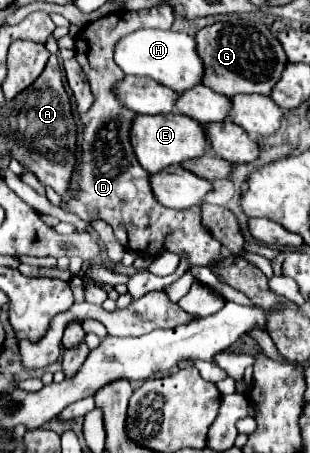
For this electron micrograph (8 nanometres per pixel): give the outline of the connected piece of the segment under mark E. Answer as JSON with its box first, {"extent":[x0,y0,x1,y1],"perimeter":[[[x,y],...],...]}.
{"extent":[130,112,208,174],"perimeter":[[[174,112],[154,114],[154,116],[136,114],[132,120],[132,128],[130,128],[130,144],[136,154],[136,160],[150,174],[160,172],[162,168],[166,168],[170,164],[180,164],[182,160],[198,158],[208,150],[208,142],[206,142],[202,124],[198,124],[190,116],[174,114]]]}

